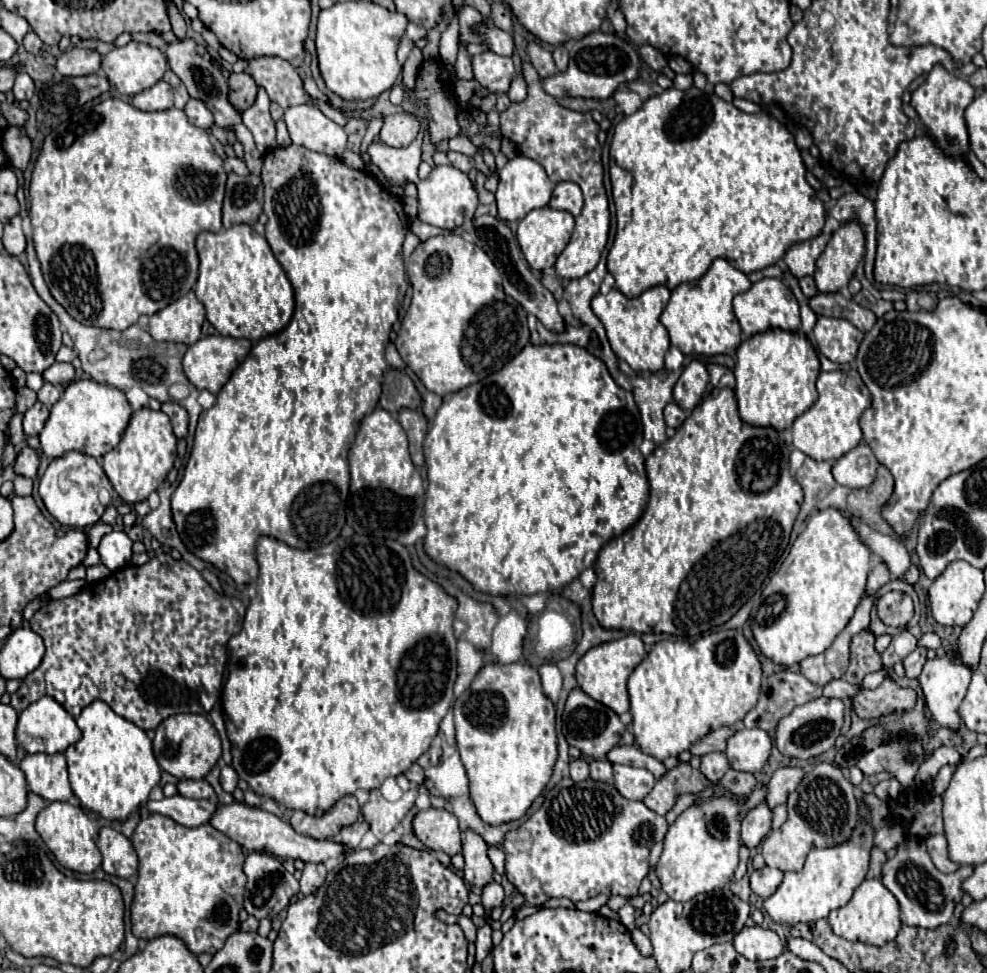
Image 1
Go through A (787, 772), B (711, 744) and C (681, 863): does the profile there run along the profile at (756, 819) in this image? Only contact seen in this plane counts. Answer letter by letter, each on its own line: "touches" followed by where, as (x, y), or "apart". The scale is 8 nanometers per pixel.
A: touches (768, 804)
B: apart
C: touches (744, 816)

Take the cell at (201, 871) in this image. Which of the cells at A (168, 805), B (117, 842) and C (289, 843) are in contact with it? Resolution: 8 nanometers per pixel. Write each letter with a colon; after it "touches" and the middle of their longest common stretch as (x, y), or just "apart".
A: touches (174, 820)
B: touches (136, 855)
C: touches (228, 837)

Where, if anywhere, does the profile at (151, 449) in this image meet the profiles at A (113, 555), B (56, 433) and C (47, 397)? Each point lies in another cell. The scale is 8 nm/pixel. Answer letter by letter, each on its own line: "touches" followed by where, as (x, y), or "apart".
A: apart
B: touches (120, 438)
C: apart

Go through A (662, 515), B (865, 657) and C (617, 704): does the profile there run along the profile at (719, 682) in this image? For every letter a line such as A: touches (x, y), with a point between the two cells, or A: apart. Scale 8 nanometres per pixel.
A: touches (696, 637)
B: apart
C: touches (627, 681)

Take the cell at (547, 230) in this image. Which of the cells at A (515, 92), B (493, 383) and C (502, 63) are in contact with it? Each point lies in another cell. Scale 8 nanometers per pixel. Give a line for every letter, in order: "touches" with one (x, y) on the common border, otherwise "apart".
A: apart
B: apart
C: apart

